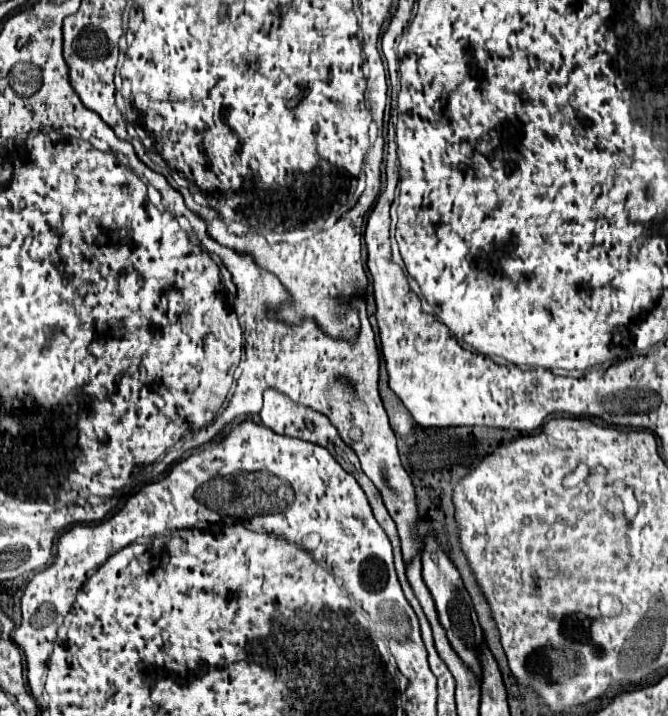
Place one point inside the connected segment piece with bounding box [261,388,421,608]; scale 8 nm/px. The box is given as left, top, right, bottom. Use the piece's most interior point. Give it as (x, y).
(282, 415)

